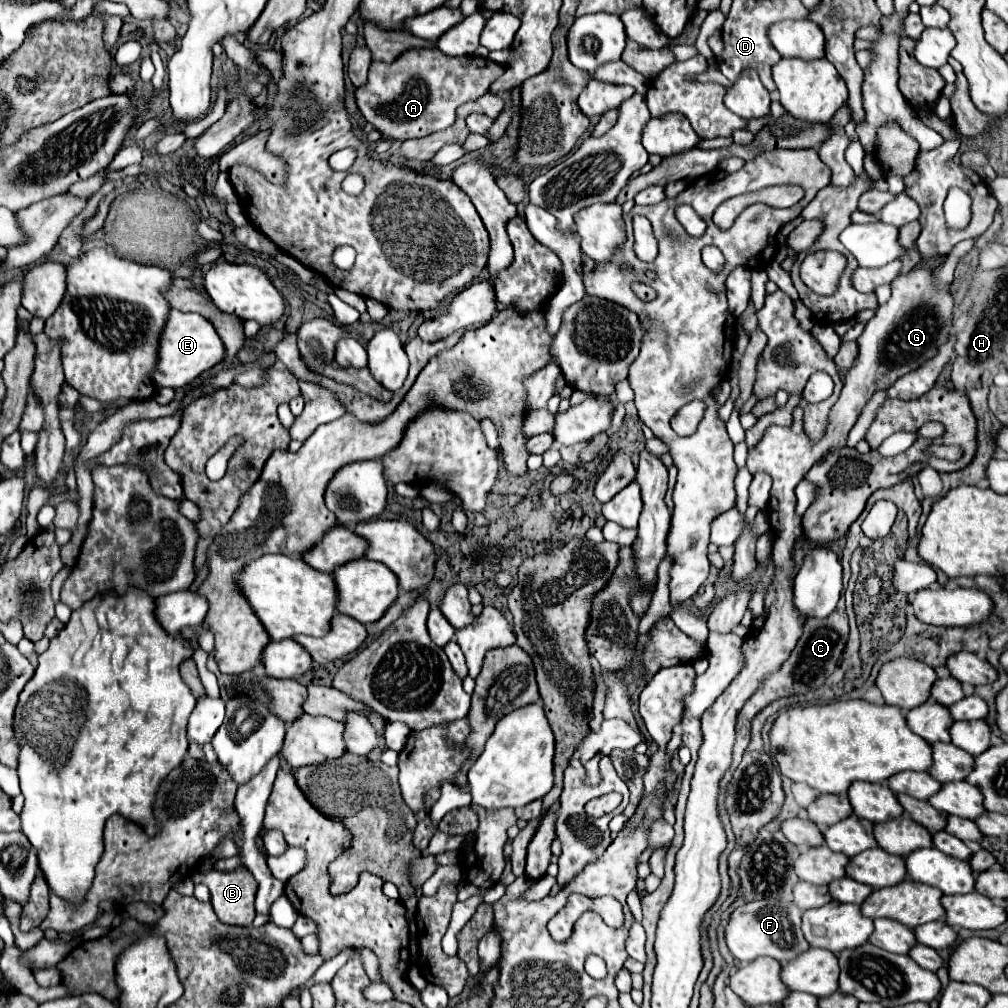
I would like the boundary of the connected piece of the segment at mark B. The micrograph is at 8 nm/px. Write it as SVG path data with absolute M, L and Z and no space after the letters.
M243 866L233 872L211 870L207 874L193 874L195 884L205 884L211 892L211 904L223 924L251 926L255 918L253 898L257 882Z

